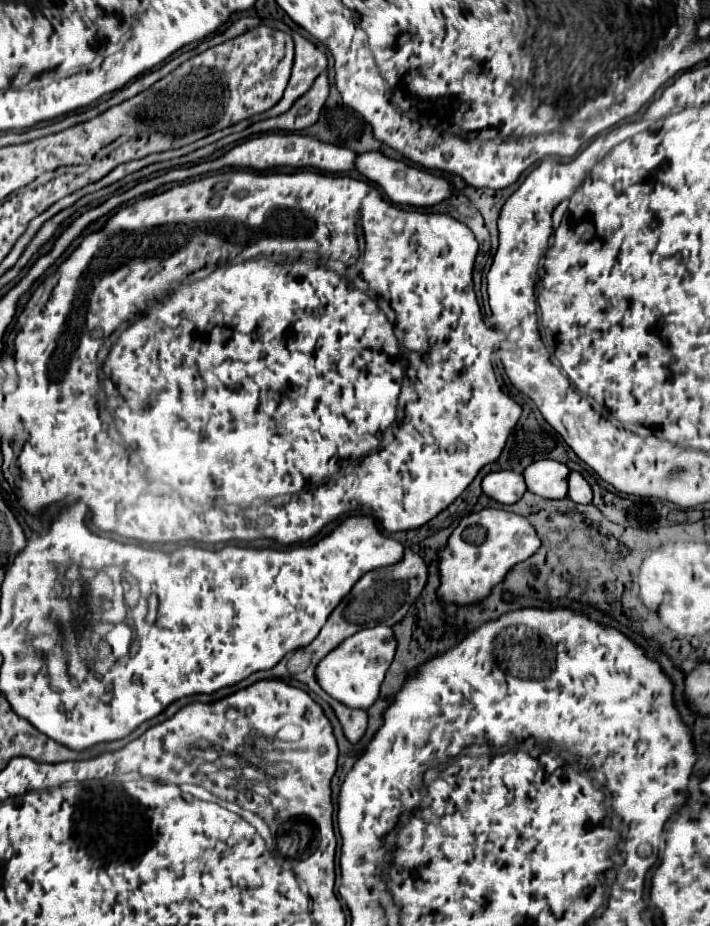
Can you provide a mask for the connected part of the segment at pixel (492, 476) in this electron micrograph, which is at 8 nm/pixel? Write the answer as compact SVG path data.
M497 471L497 473L489 473L483 479L483 491L497 503L511 505L519 501L527 489L525 489L525 481L521 473Z

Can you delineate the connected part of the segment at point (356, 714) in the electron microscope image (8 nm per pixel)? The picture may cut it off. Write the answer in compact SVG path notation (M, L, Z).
M327 695L325 701L333 707L339 723L343 725L343 731L345 731L347 739L349 739L351 743L357 743L357 741L363 737L365 729L367 729L367 711L365 711L365 709L347 707L347 705L339 703L337 699L333 699L331 695Z

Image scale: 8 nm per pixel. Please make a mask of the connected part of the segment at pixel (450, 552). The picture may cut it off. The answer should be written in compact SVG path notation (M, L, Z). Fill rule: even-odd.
M483 509L479 513L473 513L469 517L463 517L461 523L455 527L455 531L449 537L447 547L439 553L439 571L441 571L441 587L439 597L447 605L463 605L463 603L475 603L487 597L491 593L491 587L495 587L503 577L511 571L513 565L529 559L537 549L541 541L533 525L517 513L503 511L503 509Z

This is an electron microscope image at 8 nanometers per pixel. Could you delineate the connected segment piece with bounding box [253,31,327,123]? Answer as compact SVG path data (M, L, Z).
M293 31L295 35L292 35L295 45L294 63L291 72L291 79L289 79L289 85L285 89L285 95L283 99L271 107L267 113L261 113L261 115L255 115L253 121L265 121L265 119L271 119L271 117L277 117L277 115L283 115L287 113L293 103L303 97L313 81L325 71L327 67L327 57L323 51L319 51L309 39L305 39L303 35Z

